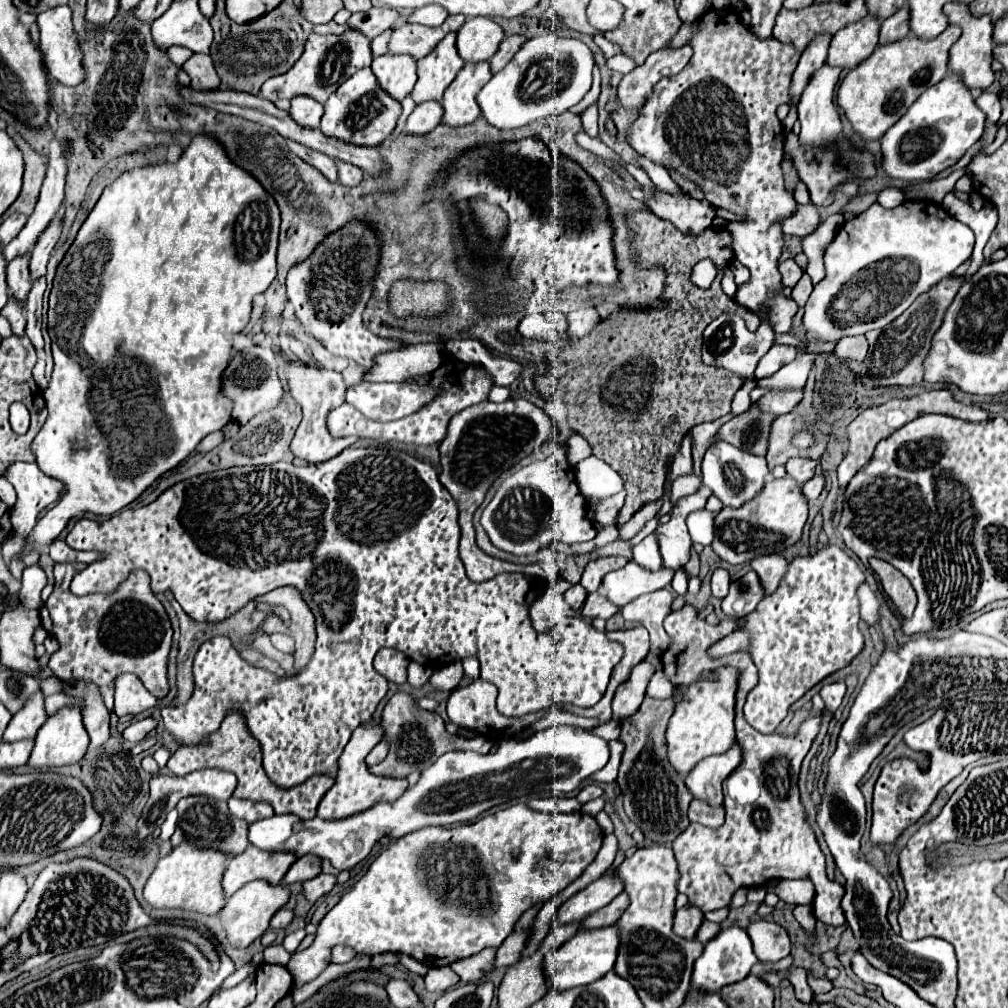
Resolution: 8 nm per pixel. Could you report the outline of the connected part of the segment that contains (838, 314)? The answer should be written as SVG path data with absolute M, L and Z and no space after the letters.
M904 201L894 209L882 209L874 203L868 211L844 223L824 253L826 279L820 281L804 313L804 327L810 335L822 341L840 341L846 335L862 335L872 329L882 329L900 317L920 293L926 293L940 279L948 277L956 267L970 259L974 249L974 233L968 225L948 215L942 205L932 201Z

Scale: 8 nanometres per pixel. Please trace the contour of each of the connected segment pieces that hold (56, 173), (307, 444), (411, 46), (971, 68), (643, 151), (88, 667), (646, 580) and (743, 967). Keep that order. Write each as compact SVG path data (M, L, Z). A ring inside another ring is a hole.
M60 155L58 159L52 159L48 163L48 171L46 171L46 177L40 189L40 197L38 197L36 209L30 215L28 223L24 225L20 235L4 247L6 261L12 261L20 255L28 255L30 249L36 245L38 237L42 235L42 231L56 217L64 201L64 175L66 175L66 159Z
M288 361L286 363L286 375L288 375L288 381L290 381L290 389L292 389L292 395L294 399L302 405L302 411L304 411L304 419L292 439L292 453L306 461L306 463L320 463L320 461L328 461L336 455L340 455L346 447L350 447L352 443L358 441L358 437L350 437L350 439L336 439L330 435L328 427L326 427L326 417L332 409L340 407L344 403L344 395L346 395L346 383L344 383L344 377L342 373L336 373L336 371L328 371L328 369L318 369L318 367L306 367L302 363L294 363L294 361Z
M450 15L440 27L424 27L424 25L396 25L392 29L392 37L388 41L388 55L410 55L416 57L426 57L432 53L432 49L444 39L446 33L458 31L460 25L464 23L464 15Z
M948 3L948 5L944 5L944 13L948 15L948 21L952 25L962 27L962 37L950 49L948 71L960 73L964 77L964 83L972 91L988 89L994 81L994 71L992 71L992 29L994 29L994 23L992 23L992 19L990 17L972 17L968 11L968 5L964 5L964 3Z
M710 9L698 21L698 33L690 41L694 55L688 65L674 77L666 77L654 85L644 109L638 119L626 131L626 141L636 153L674 169L686 179L694 181L706 195L706 199L726 211L746 215L748 221L742 225L728 225L734 237L736 259L748 267L750 281L738 287L736 301L750 311L762 310L775 333L788 333L792 318L798 311L797 303L785 297L782 277L778 271L778 259L784 247L782 221L796 213L798 205L786 191L782 179L782 157L784 157L784 127L776 117L776 109L782 103L790 103L790 81L798 65L800 55L792 45L784 45L774 37L760 41L750 29L746 29L734 9Z
M56 563L56 565L54 565L54 579L56 579L54 591L52 591L52 595L48 597L48 601L46 601L46 603L42 605L42 609L40 609L42 627L44 627L52 637L56 637L56 639L60 641L60 651L50 657L48 667L52 669L52 673L54 673L58 679L64 679L64 681L68 681L68 679L72 679L72 677L84 679L84 681L96 681L98 687L100 687L100 693L102 693L102 697L104 697L104 703L106 703L106 707L108 707L110 711L112 711L112 699L114 699L114 679L116 679L118 675L122 675L122 673L134 673L134 675L138 675L140 681L142 681L142 685L144 685L154 697L164 699L164 697L168 695L168 691L170 691L170 685L168 685L168 655L170 655L170 649L172 649L172 633L174 633L174 631L172 631L172 623L170 623L170 617L168 617L166 609L162 607L162 603L156 599L156 595L154 595L152 589L150 589L150 577L148 577L148 573L144 573L142 569L132 571L132 573L128 575L128 579L122 581L122 585L118 587L118 591L112 591L112 593L108 593L108 595L94 593L94 595L88 595L88 597L76 597L76 595L70 593L70 581L72 581L74 574L77 572L76 566L81 565L76 563Z
M630 561L626 567L616 569L604 577L602 591L614 605L624 607L626 603L644 593L652 593L656 589L664 589L666 585L670 585L674 573L674 569L666 567L658 571L648 571Z
M730 927L720 931L712 941L708 941L704 945L704 953L696 959L694 963L694 971L692 971L692 983L690 983L690 991L704 991L704 993L716 993L720 991L724 985L732 985L736 981L742 981L744 977L748 977L752 965L756 963L756 955L752 951L752 943L750 937L744 929L740 927Z

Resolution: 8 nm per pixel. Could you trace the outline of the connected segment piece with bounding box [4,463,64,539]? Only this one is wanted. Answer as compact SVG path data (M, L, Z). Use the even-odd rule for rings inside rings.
M12 463L4 477L16 491L12 527L20 537L26 539L36 525L38 513L58 501L64 485L52 477L46 477L36 463Z

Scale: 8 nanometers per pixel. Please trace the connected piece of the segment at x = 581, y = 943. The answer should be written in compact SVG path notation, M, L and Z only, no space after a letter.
M616 925L604 929L582 929L572 939L568 939L558 951L554 951L546 959L546 971L550 975L550 985L556 989L572 989L578 985L588 985L608 971L614 969L614 961L618 955L620 945L620 931Z

